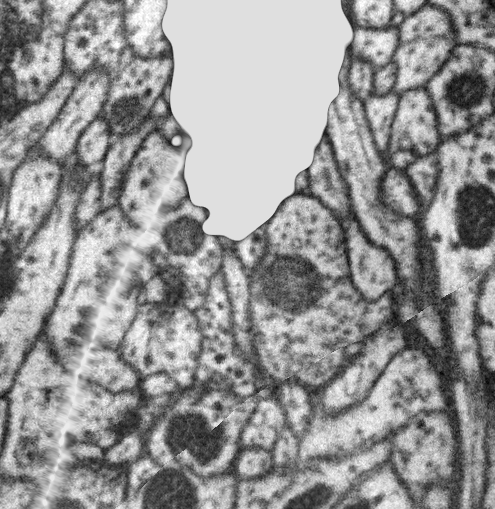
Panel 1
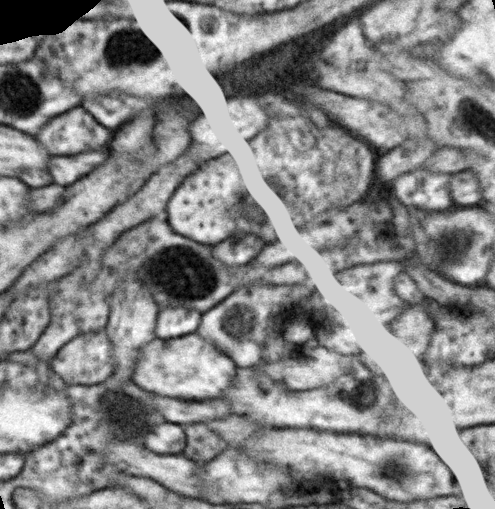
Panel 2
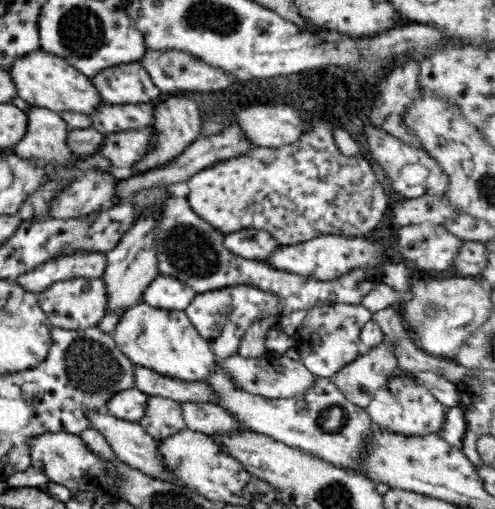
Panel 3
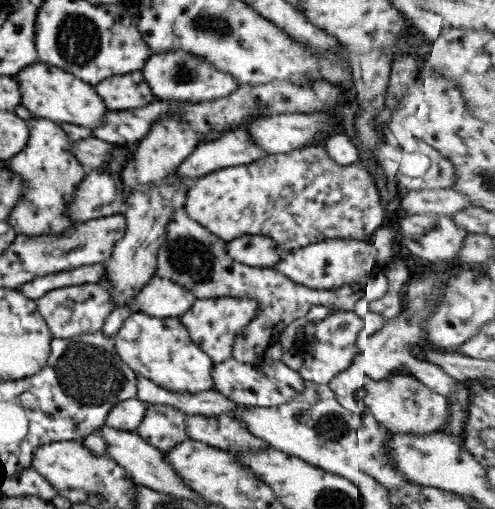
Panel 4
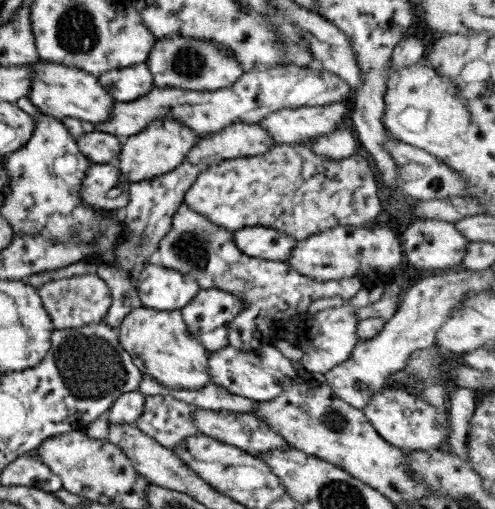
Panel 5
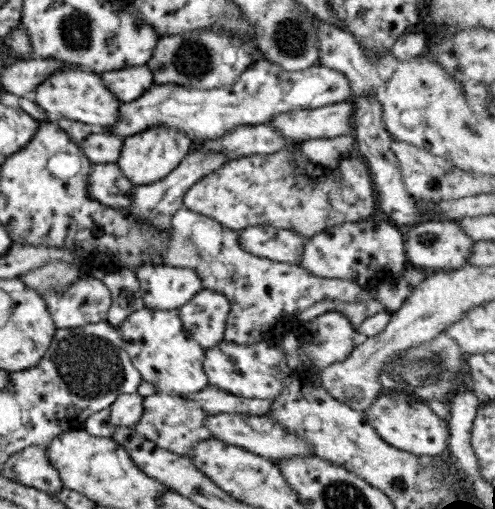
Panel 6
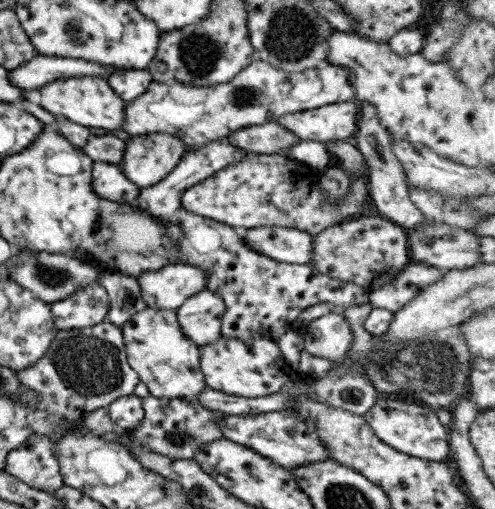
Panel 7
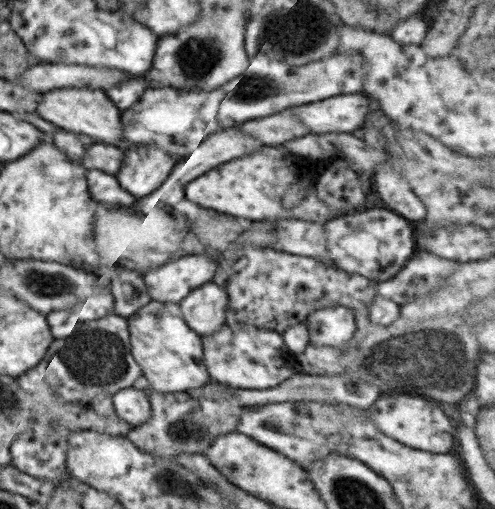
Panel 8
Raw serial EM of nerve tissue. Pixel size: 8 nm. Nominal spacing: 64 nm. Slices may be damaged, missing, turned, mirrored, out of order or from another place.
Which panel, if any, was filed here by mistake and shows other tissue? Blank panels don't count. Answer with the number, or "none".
none

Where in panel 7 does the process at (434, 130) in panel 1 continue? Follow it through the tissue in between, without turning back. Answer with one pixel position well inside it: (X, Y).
(128, 85)

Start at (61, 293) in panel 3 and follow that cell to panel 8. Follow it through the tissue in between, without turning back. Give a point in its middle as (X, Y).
(95, 303)

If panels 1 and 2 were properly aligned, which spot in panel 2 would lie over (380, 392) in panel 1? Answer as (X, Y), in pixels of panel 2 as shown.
(358, 89)

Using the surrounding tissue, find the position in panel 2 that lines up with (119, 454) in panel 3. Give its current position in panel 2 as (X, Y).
(173, 490)

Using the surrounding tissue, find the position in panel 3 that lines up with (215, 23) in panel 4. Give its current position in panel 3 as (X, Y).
(216, 15)

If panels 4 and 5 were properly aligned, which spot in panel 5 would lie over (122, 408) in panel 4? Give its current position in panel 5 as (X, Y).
(123, 400)

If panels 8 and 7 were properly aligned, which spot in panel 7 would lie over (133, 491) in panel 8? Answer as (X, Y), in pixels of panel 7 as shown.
(128, 499)

